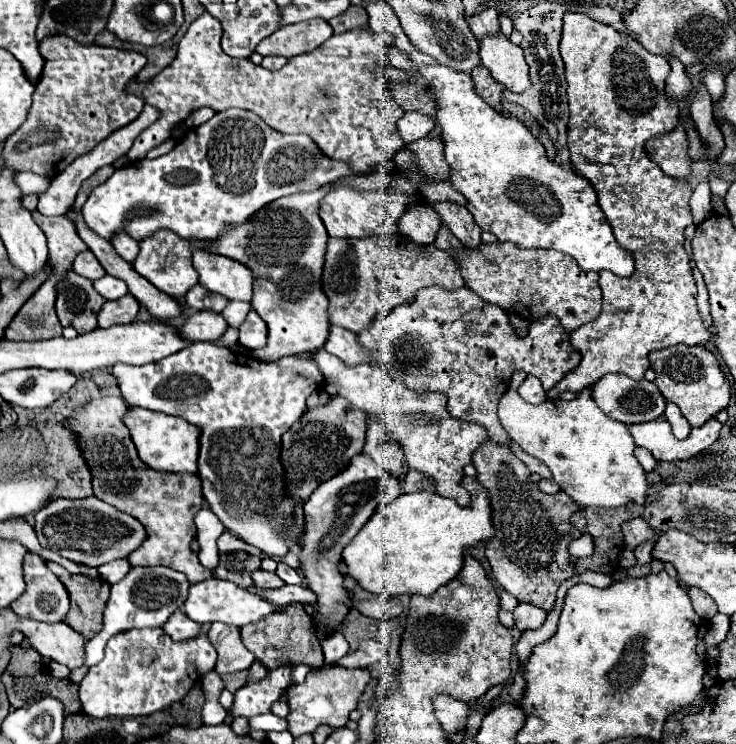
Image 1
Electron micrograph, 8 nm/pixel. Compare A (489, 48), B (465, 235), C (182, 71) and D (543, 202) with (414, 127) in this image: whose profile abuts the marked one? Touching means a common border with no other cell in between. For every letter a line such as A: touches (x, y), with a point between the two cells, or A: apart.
A: apart
B: apart
C: touches (398, 130)
D: touches (423, 114)

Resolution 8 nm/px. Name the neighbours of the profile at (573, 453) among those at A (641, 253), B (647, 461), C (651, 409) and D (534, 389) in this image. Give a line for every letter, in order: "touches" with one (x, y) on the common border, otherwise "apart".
A: touches (583, 388)
B: touches (638, 460)
C: touches (603, 411)
D: touches (529, 402)

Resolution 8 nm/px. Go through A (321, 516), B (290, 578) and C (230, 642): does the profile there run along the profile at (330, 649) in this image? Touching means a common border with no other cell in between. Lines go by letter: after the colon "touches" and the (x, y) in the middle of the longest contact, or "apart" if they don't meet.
A: touches (330, 634)
B: apart
C: apart

